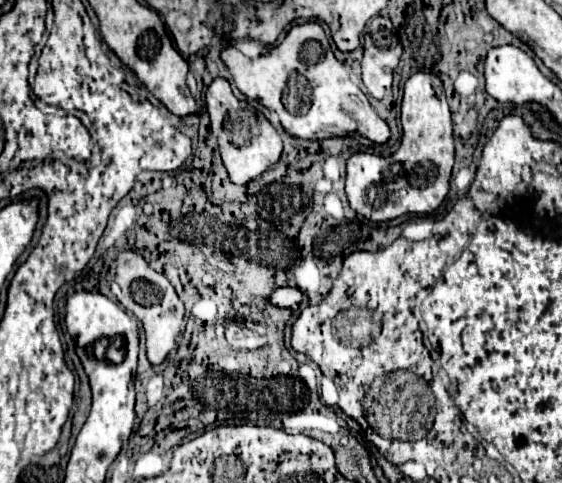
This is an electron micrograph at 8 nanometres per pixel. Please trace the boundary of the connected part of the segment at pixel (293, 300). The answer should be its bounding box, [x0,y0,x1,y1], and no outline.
[269,286,307,310]

